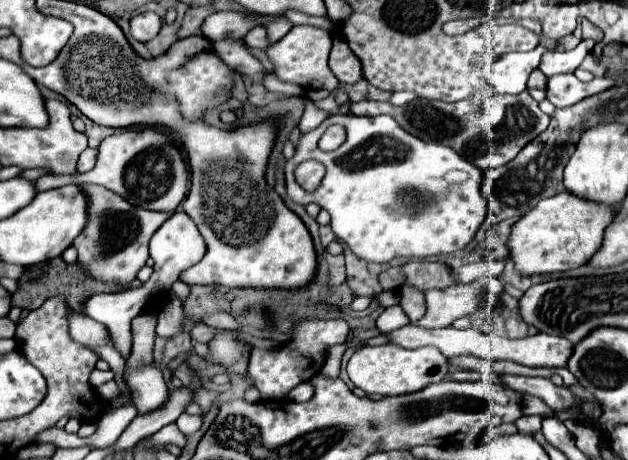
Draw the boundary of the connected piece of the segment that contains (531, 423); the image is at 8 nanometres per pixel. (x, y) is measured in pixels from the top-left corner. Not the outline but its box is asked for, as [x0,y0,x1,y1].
[514,415,542,435]

